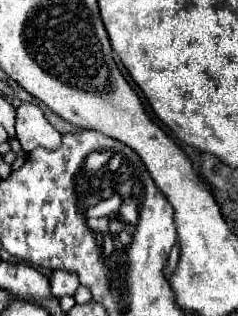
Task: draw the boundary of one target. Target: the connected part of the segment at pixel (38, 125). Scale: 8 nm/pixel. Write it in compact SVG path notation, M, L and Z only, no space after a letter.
M22 102L22 106L16 110L16 136L18 142L24 144L26 152L32 152L34 148L60 148L58 130L48 124L42 110L32 102Z

